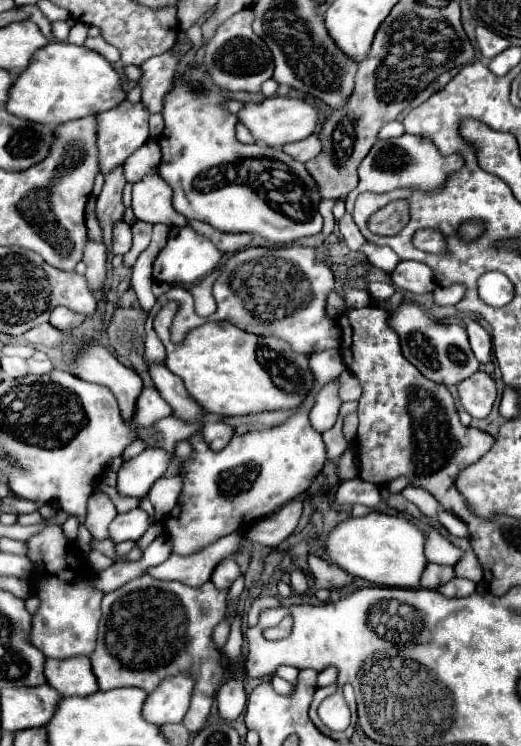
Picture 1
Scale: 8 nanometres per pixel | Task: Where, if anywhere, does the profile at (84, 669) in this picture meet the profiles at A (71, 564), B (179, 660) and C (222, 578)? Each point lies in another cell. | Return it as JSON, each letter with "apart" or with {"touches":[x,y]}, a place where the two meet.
{"A":{"touches":[67,658]},"B":{"touches":[93,672]},"C":"apart"}

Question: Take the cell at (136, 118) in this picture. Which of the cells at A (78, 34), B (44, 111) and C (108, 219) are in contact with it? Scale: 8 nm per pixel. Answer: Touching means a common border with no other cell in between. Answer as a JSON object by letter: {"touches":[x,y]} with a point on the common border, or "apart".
{"A":"apart","B":{"touches":[112,106]},"C":{"touches":[113,168]}}

